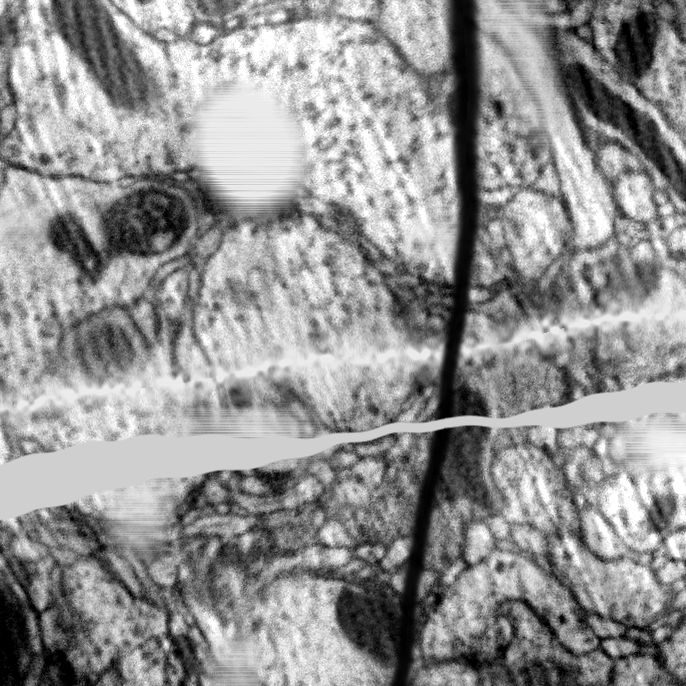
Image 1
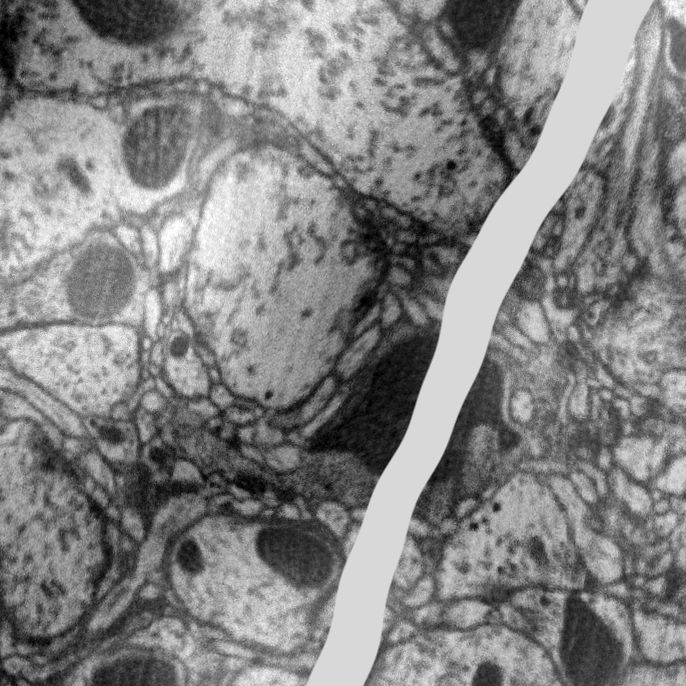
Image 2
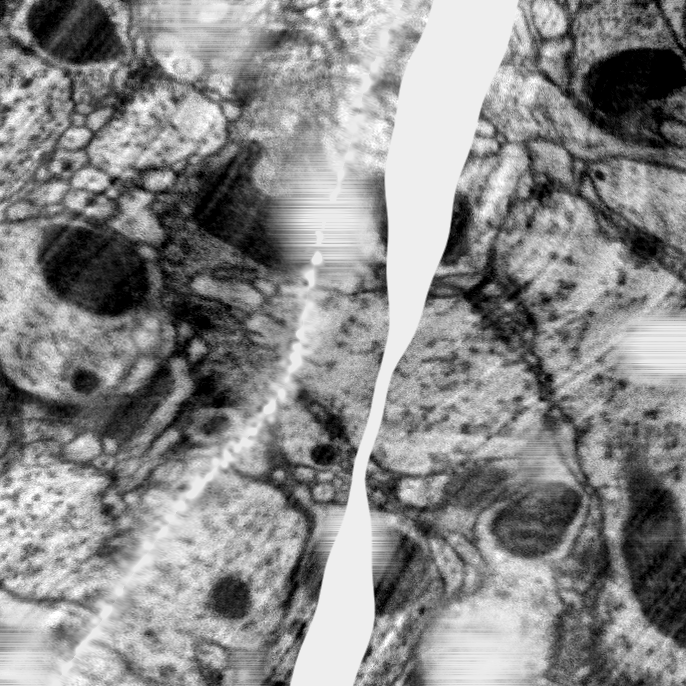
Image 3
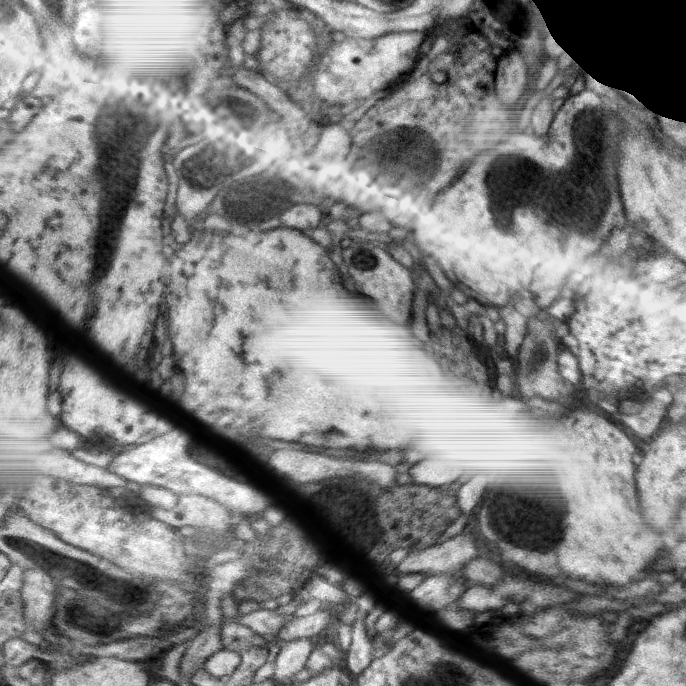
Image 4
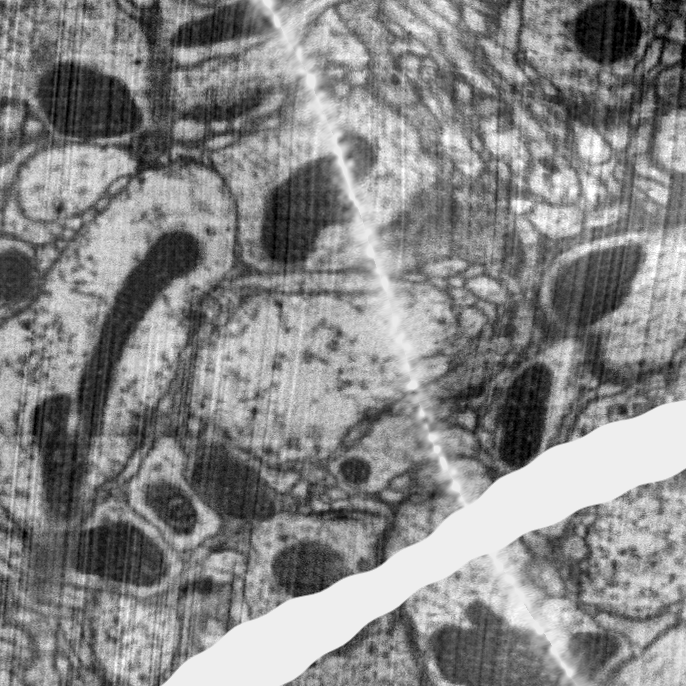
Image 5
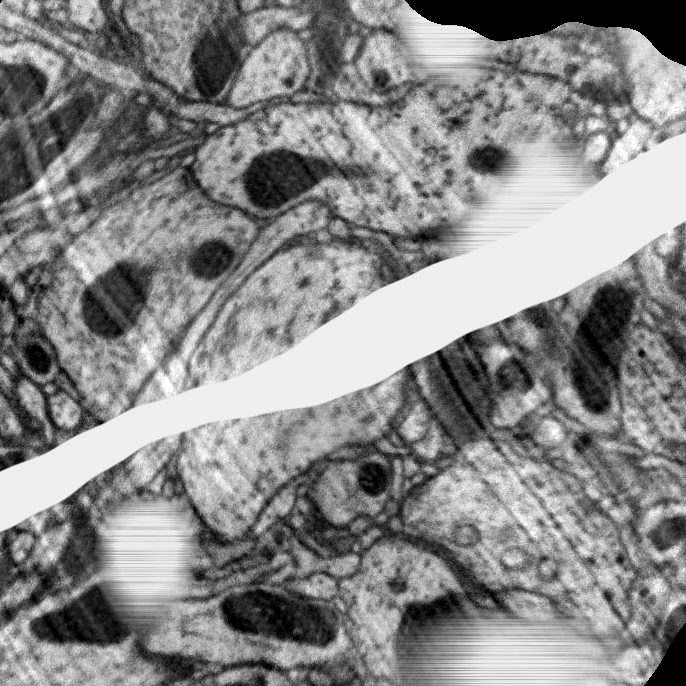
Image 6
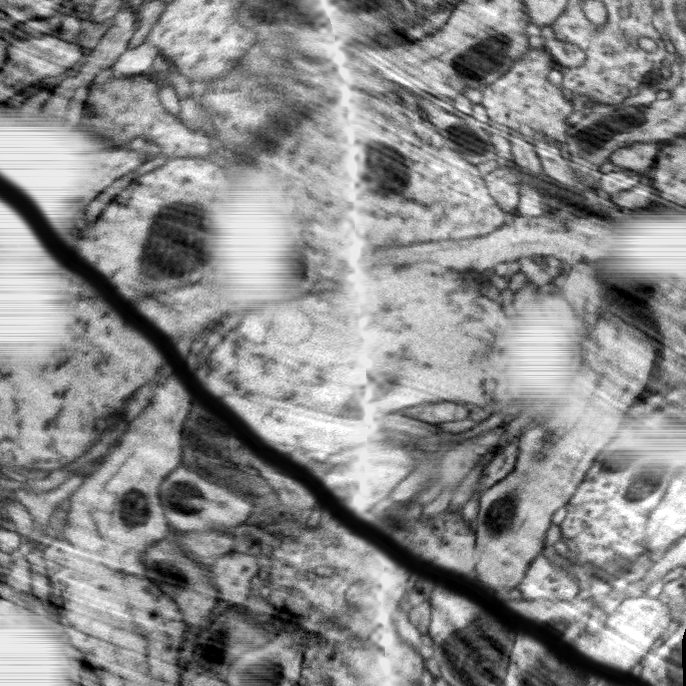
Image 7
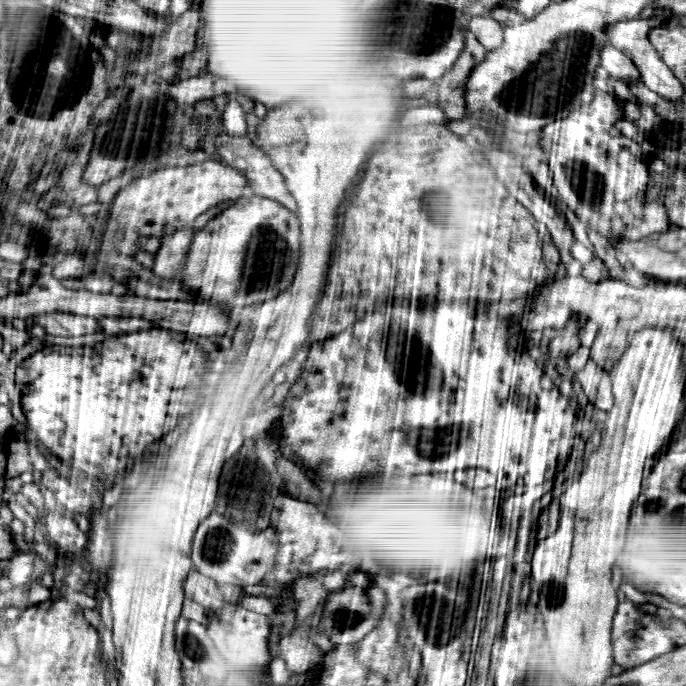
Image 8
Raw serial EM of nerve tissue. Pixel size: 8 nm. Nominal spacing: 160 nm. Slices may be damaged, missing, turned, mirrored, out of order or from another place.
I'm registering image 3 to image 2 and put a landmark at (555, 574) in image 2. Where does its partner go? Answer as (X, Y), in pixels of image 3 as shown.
(141, 82)

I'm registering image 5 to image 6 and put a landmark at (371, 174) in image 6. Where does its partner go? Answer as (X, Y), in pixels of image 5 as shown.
(120, 323)

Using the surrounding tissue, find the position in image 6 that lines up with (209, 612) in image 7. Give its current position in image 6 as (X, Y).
(626, 456)

